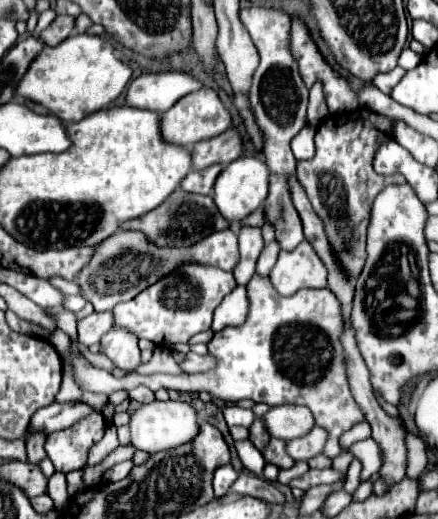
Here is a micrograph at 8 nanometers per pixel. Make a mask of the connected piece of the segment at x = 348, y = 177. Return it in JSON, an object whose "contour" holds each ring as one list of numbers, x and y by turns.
{"contour":[[357,108,345,114,333,114,321,122,315,134,315,156,311,160,297,162,297,180,303,184,317,216,325,224,325,232,333,246,333,254,345,268,345,272,355,278,365,266,365,240,367,240,367,220,369,206,373,206,375,194,379,194,389,184,405,184,401,174,381,176,373,170,373,158,377,148,393,138,391,118,375,114,369,108]]}

